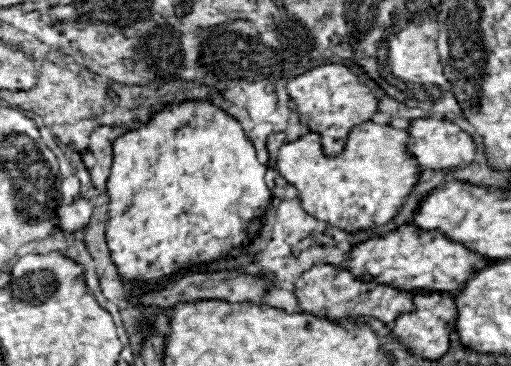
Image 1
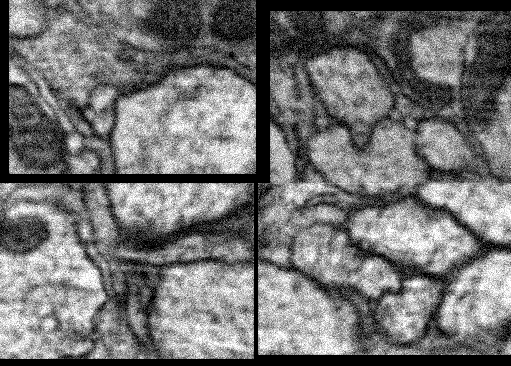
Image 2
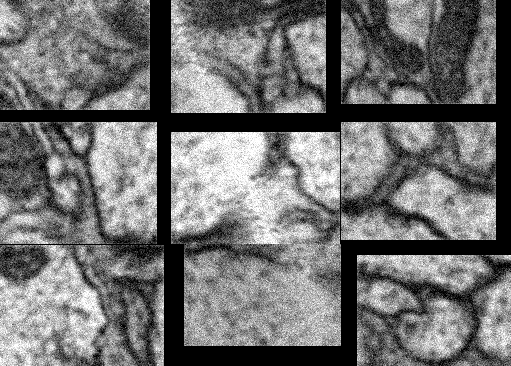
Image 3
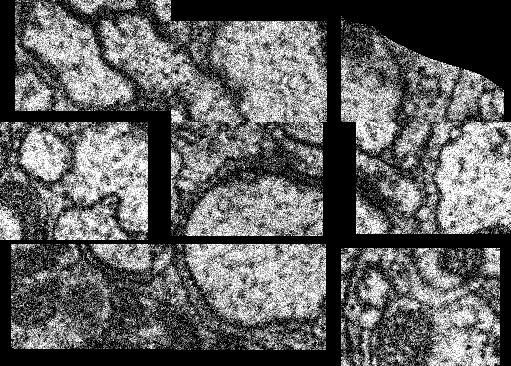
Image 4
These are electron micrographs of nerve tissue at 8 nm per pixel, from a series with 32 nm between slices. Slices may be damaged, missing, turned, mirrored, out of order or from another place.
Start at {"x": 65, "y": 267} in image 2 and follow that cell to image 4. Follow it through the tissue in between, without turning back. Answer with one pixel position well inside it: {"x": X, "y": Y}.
{"x": 496, "y": 180}

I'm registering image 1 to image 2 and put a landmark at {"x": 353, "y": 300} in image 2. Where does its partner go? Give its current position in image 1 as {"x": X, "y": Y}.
{"x": 368, "y": 327}

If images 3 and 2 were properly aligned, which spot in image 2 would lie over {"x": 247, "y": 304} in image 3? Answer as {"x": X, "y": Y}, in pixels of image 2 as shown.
{"x": 232, "y": 305}

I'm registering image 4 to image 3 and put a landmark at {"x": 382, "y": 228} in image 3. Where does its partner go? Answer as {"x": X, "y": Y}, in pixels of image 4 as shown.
{"x": 147, "y": 71}

